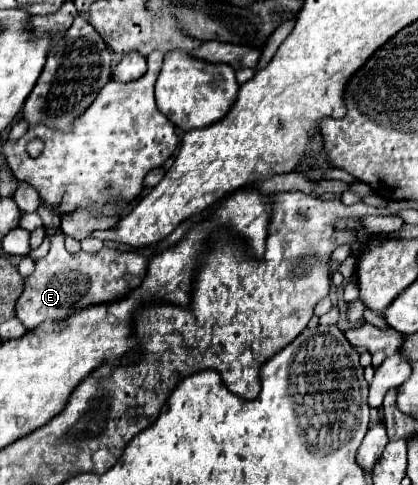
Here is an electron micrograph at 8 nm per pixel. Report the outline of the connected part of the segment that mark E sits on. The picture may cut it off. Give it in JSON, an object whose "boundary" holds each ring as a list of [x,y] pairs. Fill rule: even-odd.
{"boundary":[[[49,231],[51,249],[43,259],[35,261],[35,271],[31,277],[25,277],[25,289],[17,299],[17,319],[25,325],[27,331],[33,331],[43,321],[63,321],[75,311],[89,309],[95,305],[109,305],[127,297],[137,289],[147,275],[147,257],[137,251],[119,251],[103,247],[97,253],[69,253],[63,245],[63,235]]]}

